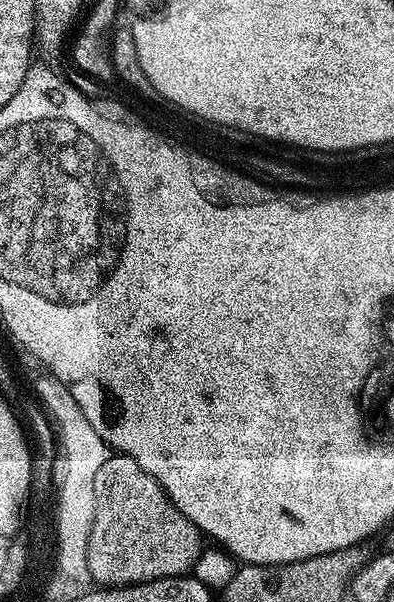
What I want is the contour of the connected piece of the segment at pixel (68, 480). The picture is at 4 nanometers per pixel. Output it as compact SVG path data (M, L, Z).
M51 375L43 376L36 381L35 396L55 432L62 465L64 461L64 474L59 474L58 492L54 497L54 561L66 580L80 581L88 577L88 544L96 506L94 475L98 475L98 467L106 463L110 450L102 435L90 427L86 415L82 415L82 407L74 403L74 395L70 395L67 387Z

